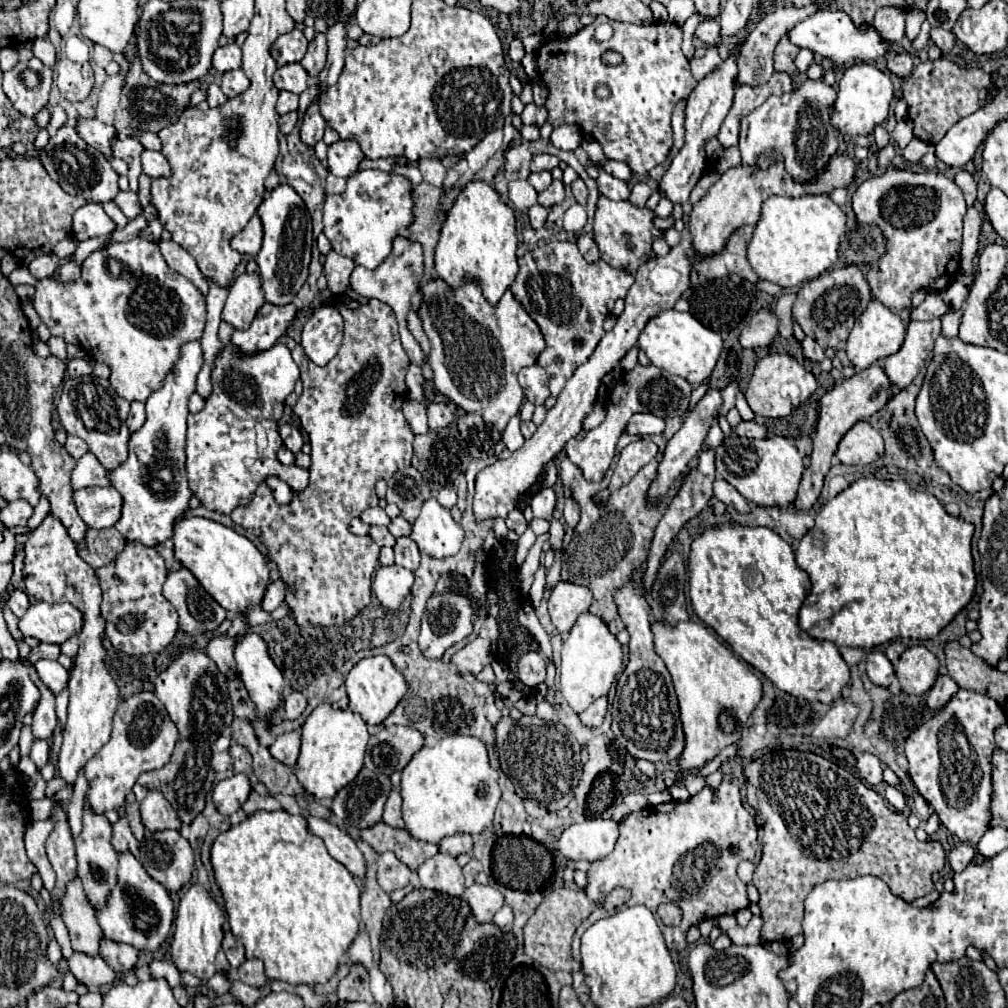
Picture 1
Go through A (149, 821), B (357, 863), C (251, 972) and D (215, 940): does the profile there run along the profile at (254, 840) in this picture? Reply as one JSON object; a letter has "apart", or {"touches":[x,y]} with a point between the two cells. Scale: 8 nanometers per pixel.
{"A":"apart","B":{"touches":[328,851]},"C":{"touches":[263,966]},"D":{"touches":[225,917]}}

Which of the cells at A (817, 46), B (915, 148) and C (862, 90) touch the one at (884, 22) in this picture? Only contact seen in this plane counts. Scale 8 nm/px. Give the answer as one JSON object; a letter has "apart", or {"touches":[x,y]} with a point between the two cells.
{"A":{"touches":[880,36]},"B":"apart","C":"apart"}

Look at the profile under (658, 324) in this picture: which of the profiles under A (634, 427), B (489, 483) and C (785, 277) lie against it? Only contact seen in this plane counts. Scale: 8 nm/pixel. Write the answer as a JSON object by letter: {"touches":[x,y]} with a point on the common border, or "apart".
{"A":"apart","B":{"touches":[650,320]},"C":"apart"}

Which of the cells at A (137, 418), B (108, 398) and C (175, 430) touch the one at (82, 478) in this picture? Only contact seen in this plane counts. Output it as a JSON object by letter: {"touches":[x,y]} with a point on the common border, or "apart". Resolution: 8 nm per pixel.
{"A":"apart","B":{"touches":[98,460]},"C":{"touches":[107,478]}}

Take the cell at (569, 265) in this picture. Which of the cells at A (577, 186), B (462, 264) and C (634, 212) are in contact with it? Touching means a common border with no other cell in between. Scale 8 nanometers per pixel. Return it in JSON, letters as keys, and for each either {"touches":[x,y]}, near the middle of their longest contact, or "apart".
{"A":"apart","B":{"touches":[516,274]},"C":{"touches":[616,268]}}

